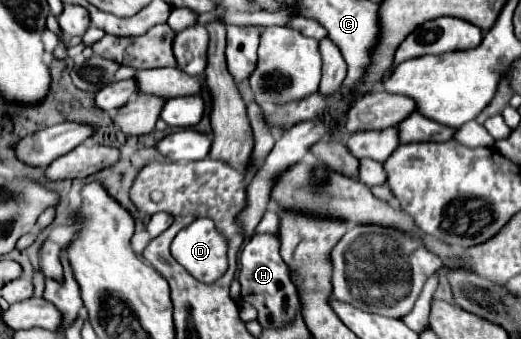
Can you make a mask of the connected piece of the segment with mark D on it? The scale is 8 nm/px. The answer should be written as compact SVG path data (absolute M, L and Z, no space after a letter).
M210 219L186 225L170 245L172 257L198 281L214 283L226 269L226 241Z

